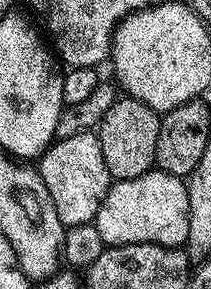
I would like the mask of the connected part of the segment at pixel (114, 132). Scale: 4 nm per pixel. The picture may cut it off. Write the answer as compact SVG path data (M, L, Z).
M129 97L115 98L112 109L104 113L101 123L96 128L100 141L100 153L104 153L104 165L108 165L111 180L140 177L155 166L157 157L157 138L162 120L159 112L153 111L138 99Z

